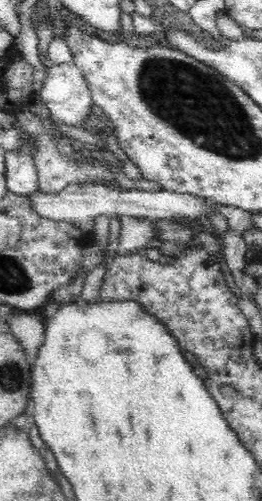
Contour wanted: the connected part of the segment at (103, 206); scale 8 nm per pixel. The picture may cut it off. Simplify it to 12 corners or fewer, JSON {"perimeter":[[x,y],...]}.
{"perimeter":[[69,184],[26,195],[39,217],[94,237],[102,215],[179,221],[216,214],[215,203],[155,192]]}

